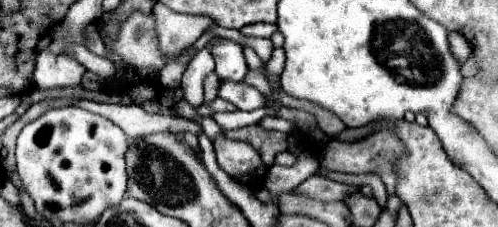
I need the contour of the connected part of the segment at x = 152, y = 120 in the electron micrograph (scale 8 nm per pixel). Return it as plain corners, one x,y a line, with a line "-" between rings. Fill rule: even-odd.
80,100
76,102
76,106
106,116
116,126
120,126
124,134
128,134
130,138
140,138
140,136
148,136
148,134
164,132
164,130
170,130
174,134
184,134
188,130
196,136
202,132
202,128
192,120
162,116
162,114
146,114
146,110
142,110
142,106
136,106
136,104
120,106
120,104
100,104
92,100

